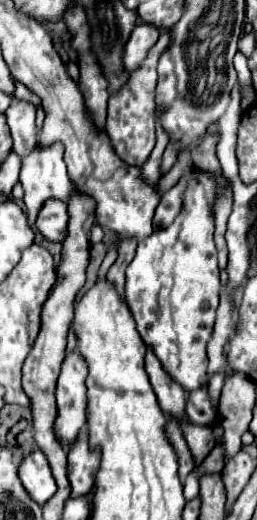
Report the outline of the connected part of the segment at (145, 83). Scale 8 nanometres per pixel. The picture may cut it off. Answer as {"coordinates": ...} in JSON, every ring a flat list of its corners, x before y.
{"coordinates":[[161,30,161,38,157,46,149,52,149,58,145,60,145,66,133,74,133,78,127,80,125,86,121,86,117,92,109,96,109,108,107,108,107,124,105,130,113,142,113,148,117,150,119,158,123,162,129,162,131,166,143,166,155,146,155,114,157,114,157,62,165,48,169,46,171,32]]}

